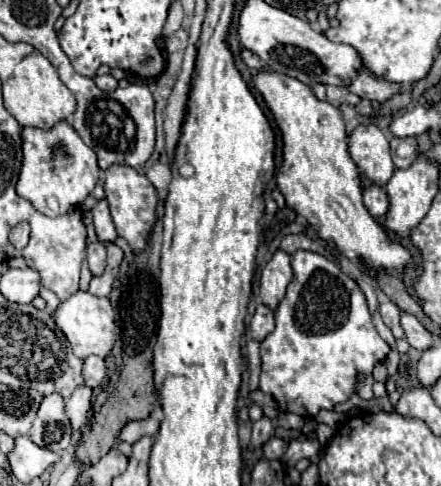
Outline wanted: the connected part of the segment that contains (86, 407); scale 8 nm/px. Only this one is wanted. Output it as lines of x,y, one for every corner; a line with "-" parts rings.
87,385
77,387
69,399
65,399
65,411
73,429
83,429
93,413
93,393

